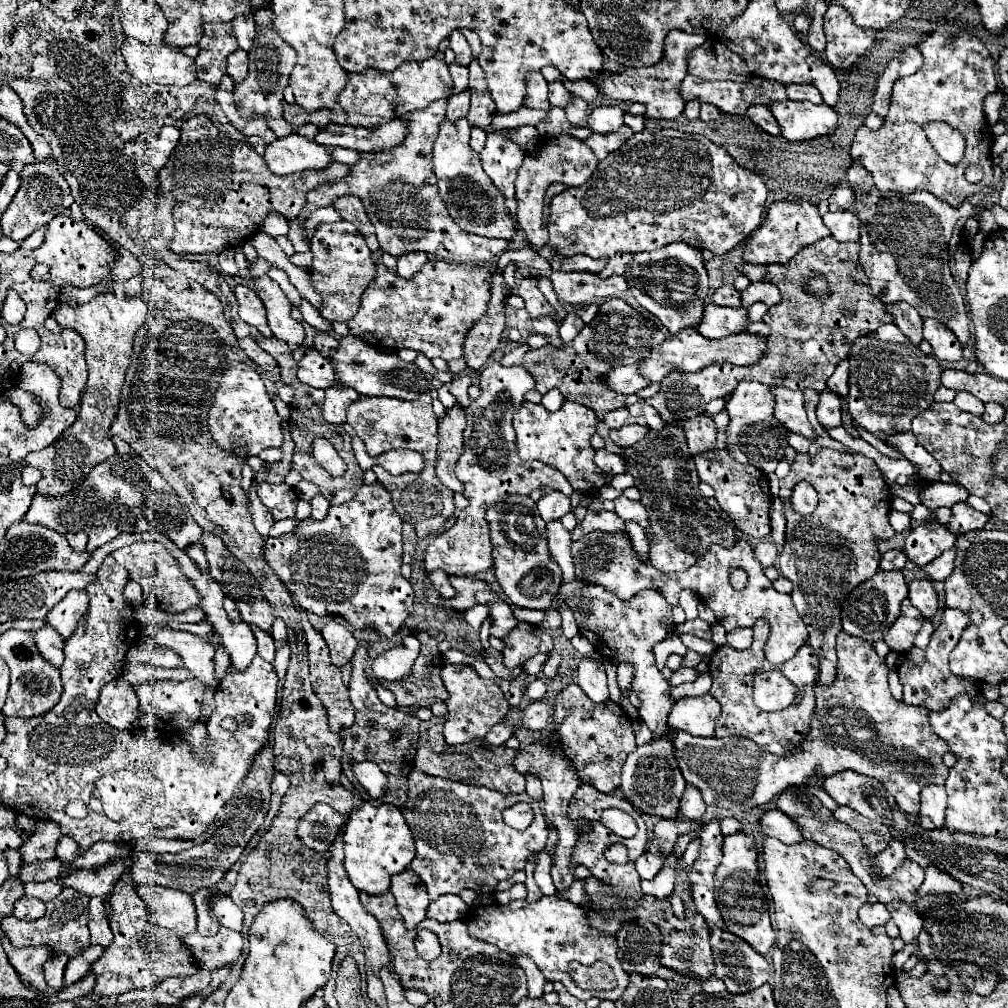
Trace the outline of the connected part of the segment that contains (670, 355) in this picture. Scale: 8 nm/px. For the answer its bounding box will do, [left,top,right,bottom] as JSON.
[639,328,767,382]

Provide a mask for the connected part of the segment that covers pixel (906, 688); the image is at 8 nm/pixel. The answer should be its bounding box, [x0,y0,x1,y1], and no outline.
[897,608,985,710]

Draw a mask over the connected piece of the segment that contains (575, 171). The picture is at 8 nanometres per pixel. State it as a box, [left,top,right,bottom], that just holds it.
[517,134,597,250]

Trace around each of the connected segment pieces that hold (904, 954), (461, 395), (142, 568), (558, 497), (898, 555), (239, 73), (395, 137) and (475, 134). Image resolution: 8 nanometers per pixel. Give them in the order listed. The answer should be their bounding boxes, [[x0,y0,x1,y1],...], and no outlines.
[[892,940,918,970],[449,376,471,410],[115,542,201,612],[537,490,571,522],[879,550,907,572],[227,50,249,84],[315,118,407,152],[469,128,485,152]]

